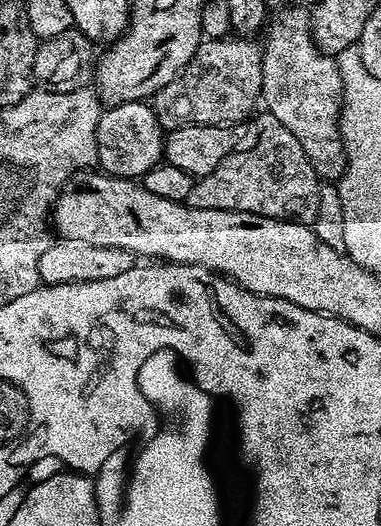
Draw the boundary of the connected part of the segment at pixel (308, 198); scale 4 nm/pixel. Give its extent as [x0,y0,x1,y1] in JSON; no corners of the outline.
[186,112,321,222]

